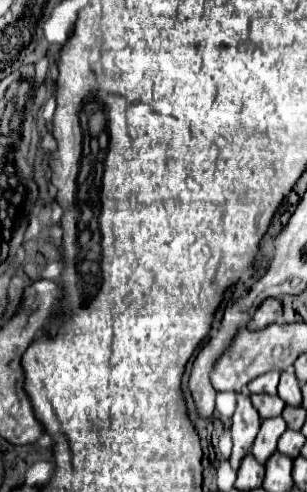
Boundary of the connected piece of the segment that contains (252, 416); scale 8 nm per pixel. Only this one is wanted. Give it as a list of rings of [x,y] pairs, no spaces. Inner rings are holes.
[[[238,394],[238,406],[232,418],[232,440],[234,440],[234,448],[232,448],[232,456],[230,456],[230,464],[234,470],[238,470],[242,458],[250,452],[254,438],[260,430],[260,416],[256,412],[256,408],[250,402],[250,396],[246,394]]]

